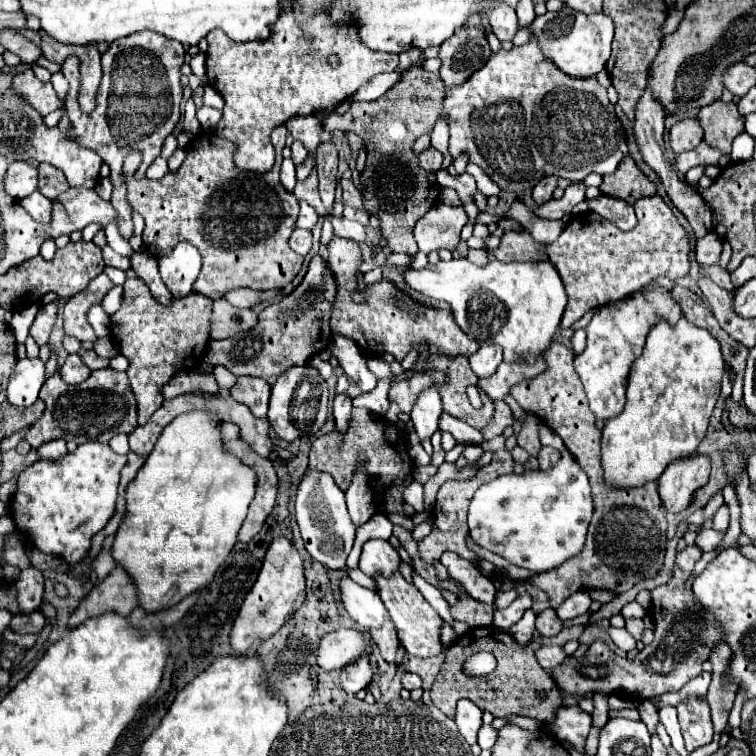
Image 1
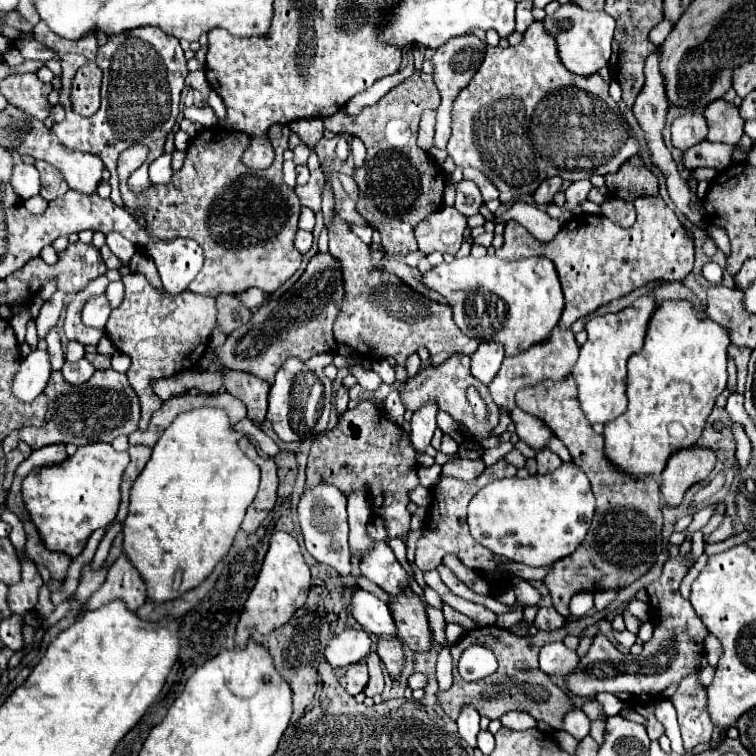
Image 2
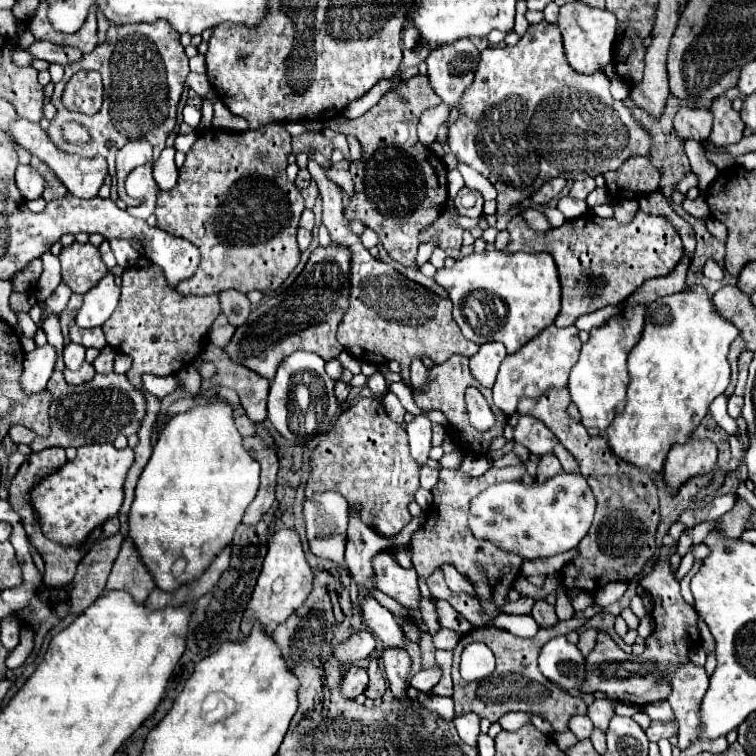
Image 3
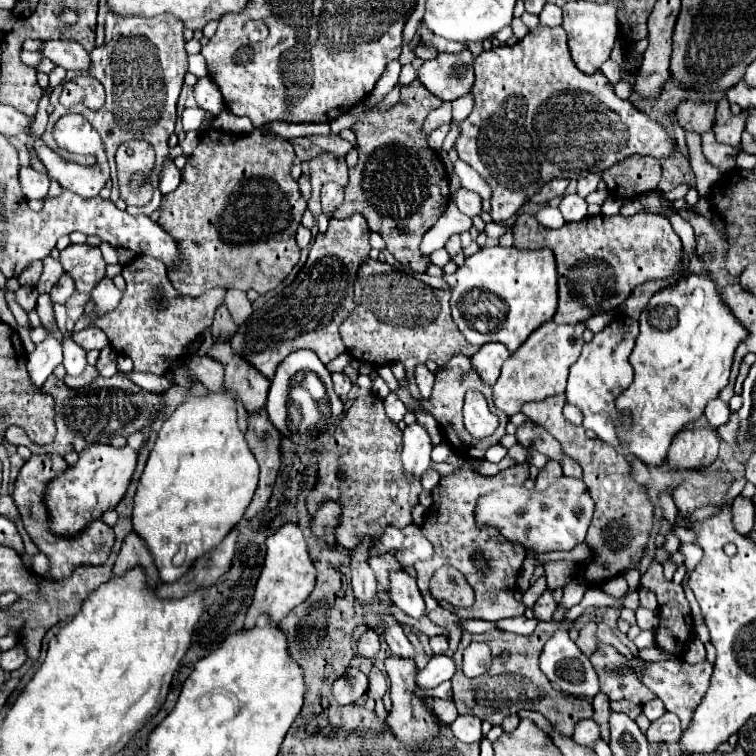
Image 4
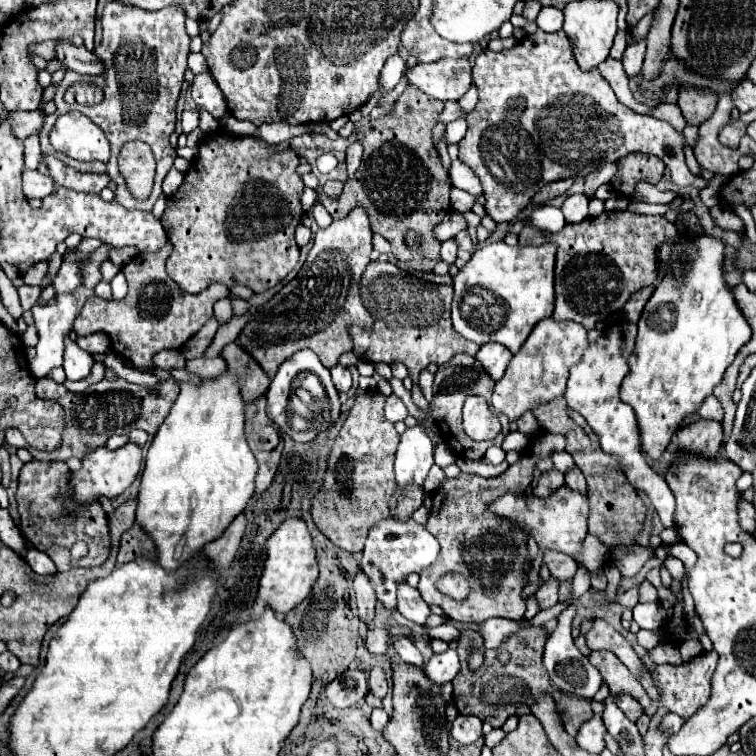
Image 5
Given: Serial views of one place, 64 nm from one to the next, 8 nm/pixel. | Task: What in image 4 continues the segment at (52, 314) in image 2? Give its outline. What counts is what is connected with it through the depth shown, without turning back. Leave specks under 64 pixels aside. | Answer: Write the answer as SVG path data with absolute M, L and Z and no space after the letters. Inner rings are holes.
M64 274L58 280L58 284L52 288L50 300L52 300L52 304L66 304L66 300L72 296L72 292L74 292L74 282Z

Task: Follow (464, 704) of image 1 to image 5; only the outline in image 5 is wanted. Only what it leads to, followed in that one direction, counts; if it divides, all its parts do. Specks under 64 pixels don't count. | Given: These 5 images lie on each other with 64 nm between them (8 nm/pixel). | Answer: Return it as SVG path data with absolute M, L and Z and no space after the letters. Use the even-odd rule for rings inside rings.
M460 714L450 724L450 734L460 744L472 744L478 738L482 738L482 720L480 718L474 718L474 716L462 716Z

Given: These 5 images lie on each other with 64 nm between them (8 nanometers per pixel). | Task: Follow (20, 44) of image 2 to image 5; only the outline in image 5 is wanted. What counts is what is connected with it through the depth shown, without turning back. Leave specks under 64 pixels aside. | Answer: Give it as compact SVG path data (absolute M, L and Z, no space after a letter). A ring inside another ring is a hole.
M60 40L56 44L54 54L56 54L54 58L60 60L68 70L72 68L74 72L92 74L92 76L98 76L98 74L104 72L102 62L92 52L88 52L84 46L74 46L68 40Z

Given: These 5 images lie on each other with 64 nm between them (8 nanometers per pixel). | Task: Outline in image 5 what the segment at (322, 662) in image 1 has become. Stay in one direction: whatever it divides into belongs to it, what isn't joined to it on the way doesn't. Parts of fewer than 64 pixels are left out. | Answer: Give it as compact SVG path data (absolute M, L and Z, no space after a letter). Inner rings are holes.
M370 628L364 636L364 646L370 654L384 654L388 640L390 640L388 628L374 628L374 630Z

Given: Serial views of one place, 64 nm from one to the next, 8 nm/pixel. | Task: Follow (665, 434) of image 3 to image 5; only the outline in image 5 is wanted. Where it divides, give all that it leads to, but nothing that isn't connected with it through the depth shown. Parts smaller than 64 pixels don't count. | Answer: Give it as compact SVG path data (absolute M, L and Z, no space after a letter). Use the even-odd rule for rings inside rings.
M688 234L680 236L680 244L674 248L678 248L678 252L672 252L670 260L660 260L660 276L664 278L658 280L652 298L642 310L638 320L636 348L628 360L630 374L620 388L620 400L630 404L636 412L640 448L650 456L650 460L658 460L668 448L672 434L680 428L682 420L698 412L704 398L712 394L716 384L720 384L736 352L750 340L752 334L722 276L724 242L714 236L696 238L694 234Z

